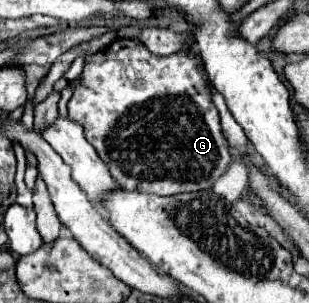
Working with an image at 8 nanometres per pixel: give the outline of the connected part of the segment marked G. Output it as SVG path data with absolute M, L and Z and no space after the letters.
M115 39L103 51L85 57L79 83L67 103L67 117L83 127L85 139L107 163L111 177L125 191L145 191L159 197L209 189L233 163L221 133L219 113L211 99L211 83L199 67L199 51L189 49L169 57L153 55L135 39Z

